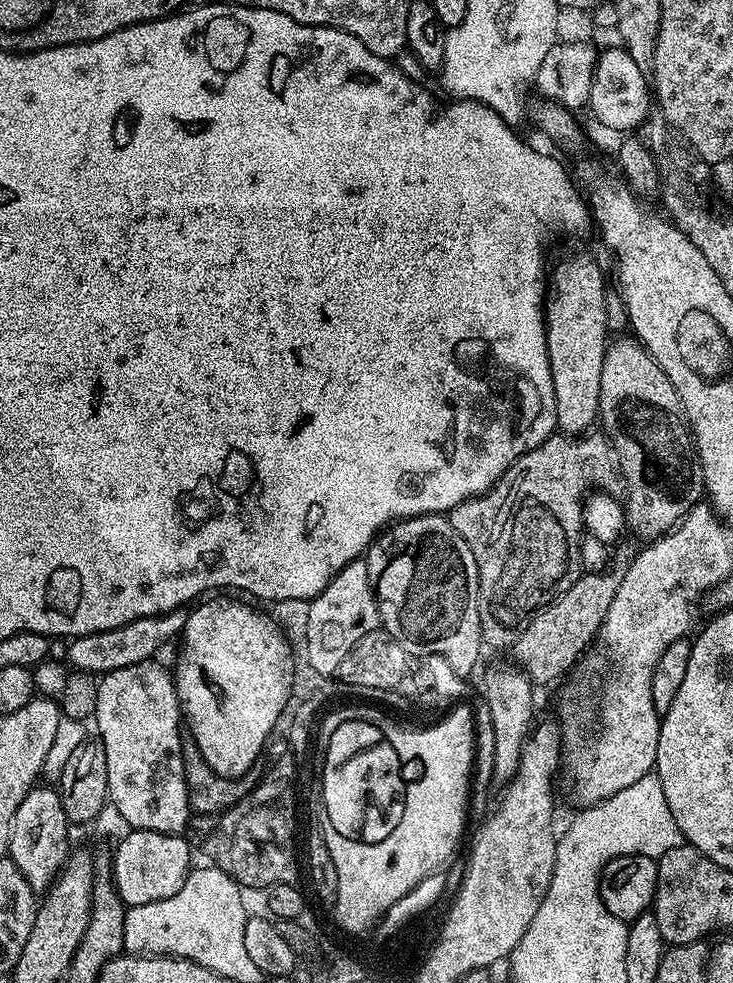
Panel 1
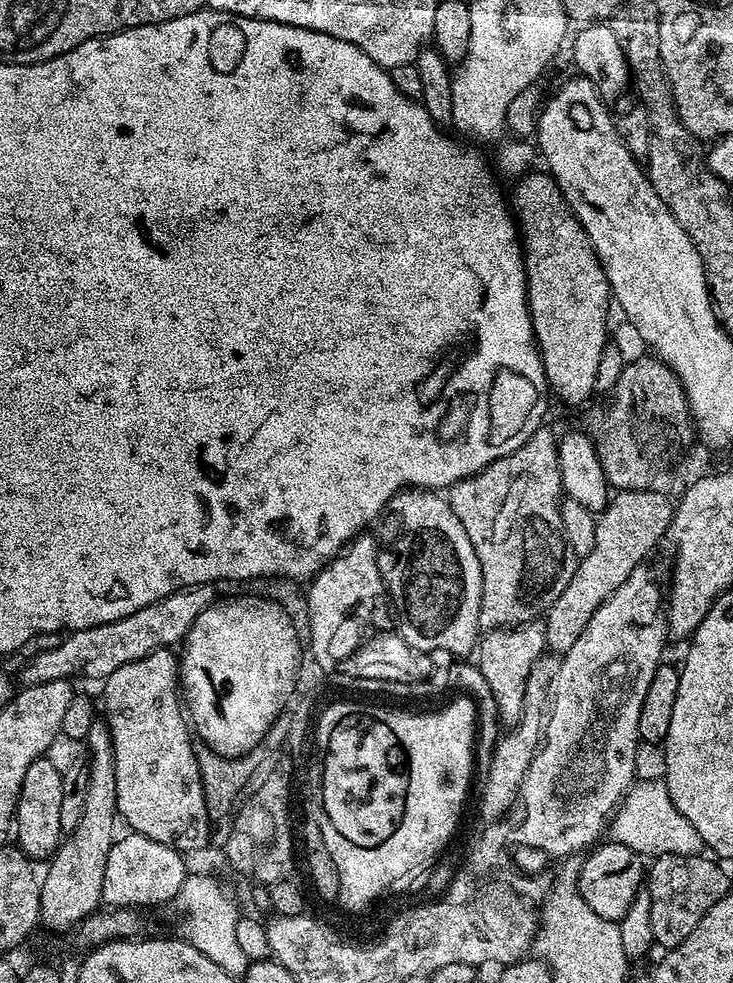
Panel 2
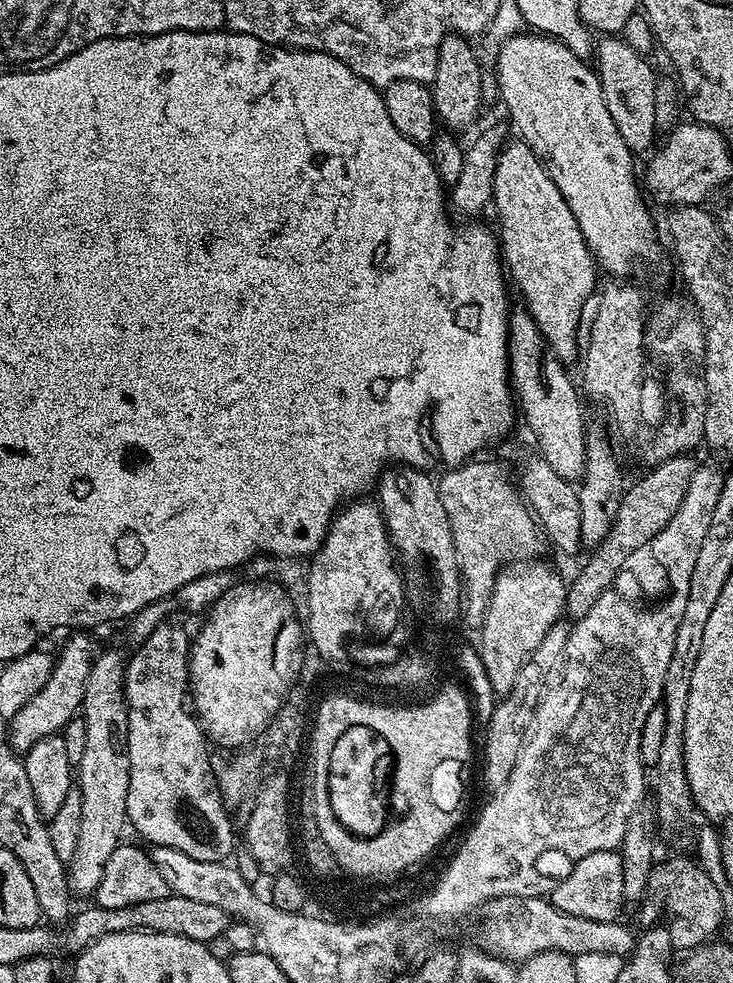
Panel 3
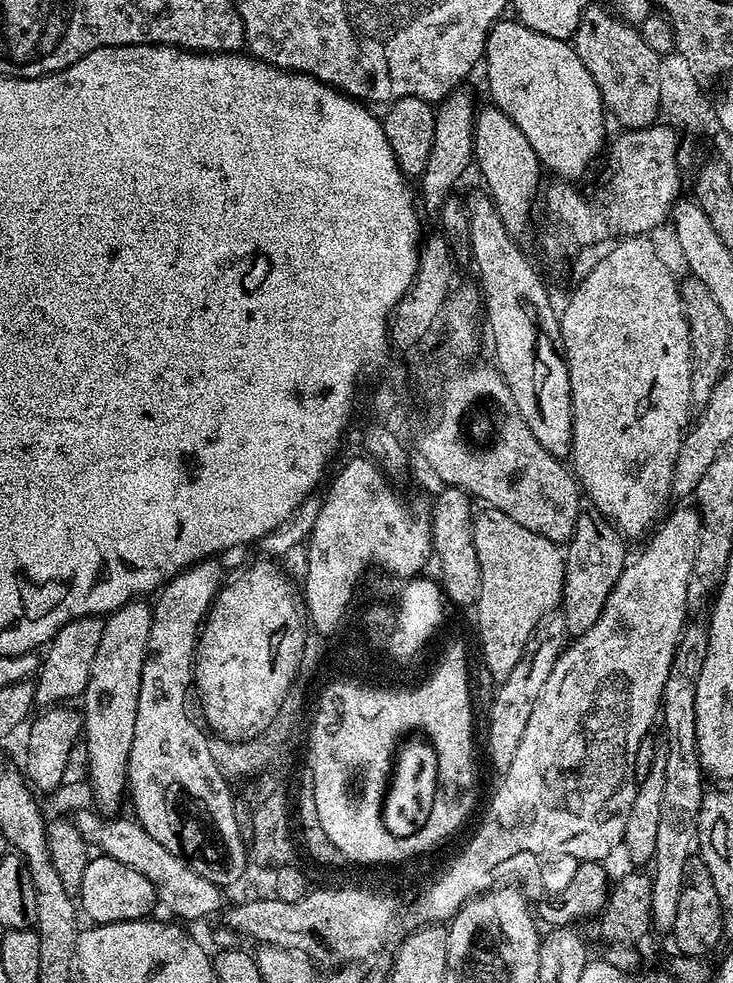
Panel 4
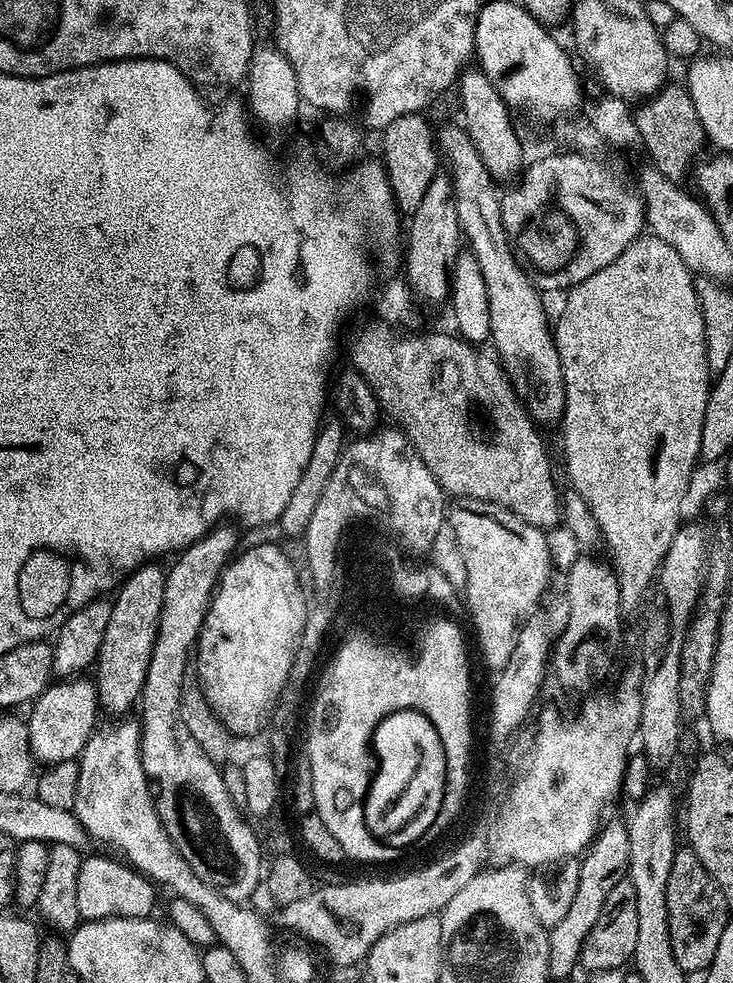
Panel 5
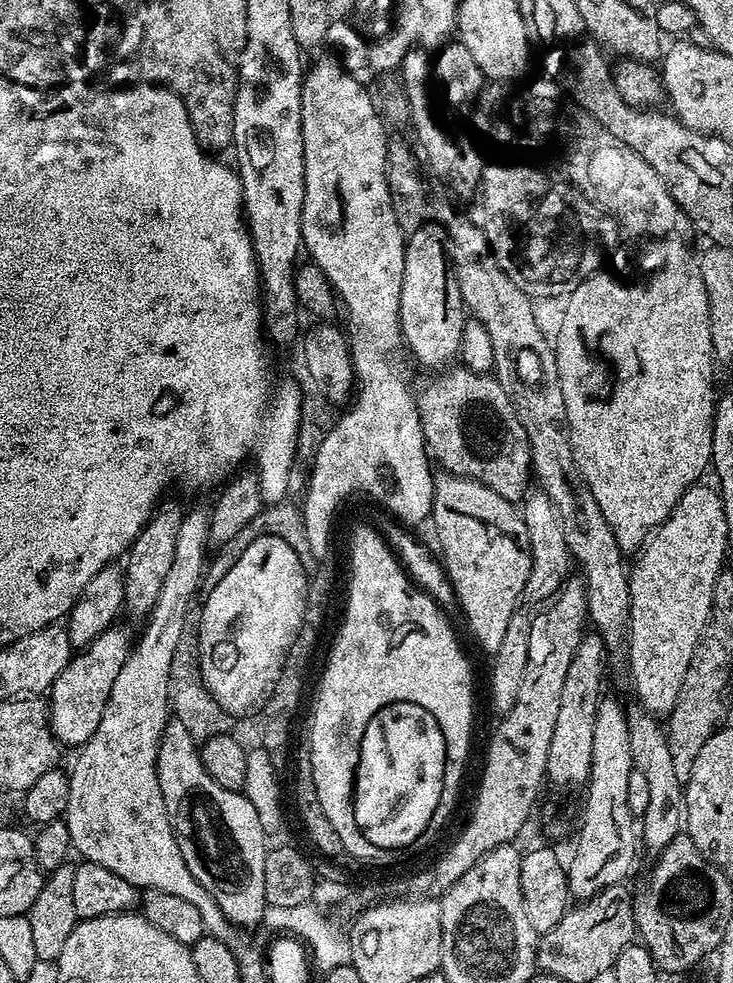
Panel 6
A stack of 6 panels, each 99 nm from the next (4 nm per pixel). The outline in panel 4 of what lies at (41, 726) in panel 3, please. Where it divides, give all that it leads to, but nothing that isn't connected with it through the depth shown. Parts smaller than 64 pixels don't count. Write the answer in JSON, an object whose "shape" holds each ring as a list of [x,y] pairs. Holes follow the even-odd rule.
{"shape":[[[83,616],[70,621],[47,645],[43,653],[40,670],[35,677],[34,700],[40,706],[60,706],[72,699],[83,697],[86,682],[90,682],[90,666],[94,666],[94,653],[102,639],[104,620],[99,616]]]}

